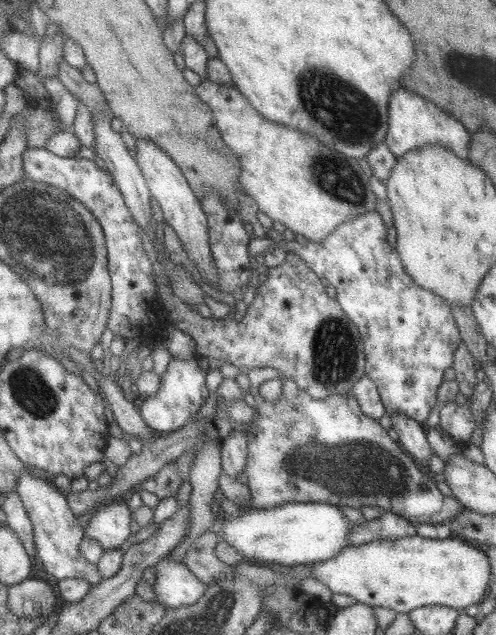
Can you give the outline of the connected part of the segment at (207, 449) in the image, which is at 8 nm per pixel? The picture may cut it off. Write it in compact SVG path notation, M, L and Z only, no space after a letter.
M205 442L195 453L190 461L190 468L188 473L188 482L191 485L190 496L188 498L189 501L189 519L187 519L187 525L189 529L187 529L187 533L185 533L185 537L181 539L181 543L173 549L173 551L169 551L167 553L167 560L171 560L171 562L182 562L183 556L187 554L187 550L191 548L191 544L195 542L197 537L206 533L205 530L214 521L217 521L215 515L211 513L209 510L209 502L212 501L213 493L217 491L217 487L219 487L219 476L222 472L221 467L221 458L220 458L220 447L215 442Z

